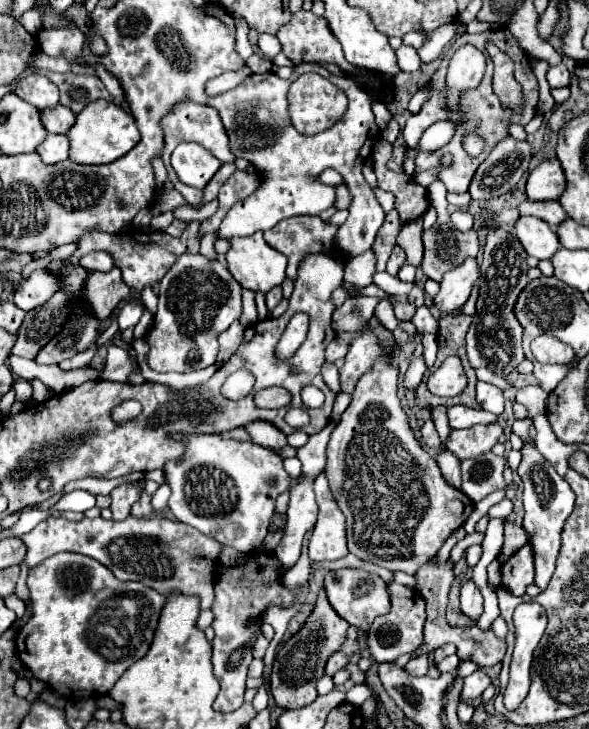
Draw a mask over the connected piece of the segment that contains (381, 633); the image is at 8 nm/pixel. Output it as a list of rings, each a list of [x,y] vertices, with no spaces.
[[[391,583],[389,585],[389,595],[391,595],[391,609],[385,615],[379,615],[375,623],[371,625],[371,631],[367,631],[367,647],[371,651],[371,657],[381,663],[381,661],[395,661],[399,655],[415,651],[421,641],[423,641],[423,623],[425,623],[425,601],[419,591]]]

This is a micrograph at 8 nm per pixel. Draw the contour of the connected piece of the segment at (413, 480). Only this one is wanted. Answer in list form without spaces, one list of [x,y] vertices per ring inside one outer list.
[[[372,317],[368,325],[380,340],[383,356],[375,361],[371,371],[363,375],[363,379],[359,379],[359,383],[355,385],[353,401],[331,433],[325,471],[331,493],[339,509],[347,517],[349,551],[359,559],[371,561],[389,571],[403,571],[407,575],[413,575],[441,549],[445,539],[465,523],[465,519],[473,511],[473,501],[459,489],[447,485],[437,467],[437,461],[417,443],[397,399],[399,367],[388,357],[390,351],[397,351],[393,333],[385,329],[377,317]]]

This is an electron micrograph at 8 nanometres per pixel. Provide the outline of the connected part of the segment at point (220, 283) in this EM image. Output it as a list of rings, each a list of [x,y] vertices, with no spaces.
[[[181,255],[173,267],[167,271],[167,275],[159,281],[159,305],[157,313],[153,317],[153,323],[149,331],[145,333],[145,339],[149,343],[149,355],[147,365],[157,373],[167,371],[197,371],[205,369],[215,363],[217,357],[217,337],[241,315],[241,287],[231,279],[227,267],[223,267],[219,261],[209,259],[205,255]]]

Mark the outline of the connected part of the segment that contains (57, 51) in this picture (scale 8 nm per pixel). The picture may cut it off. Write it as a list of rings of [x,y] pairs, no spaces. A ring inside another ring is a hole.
[[[69,23],[67,29],[43,29],[37,35],[39,47],[51,57],[69,57],[69,63],[75,63],[83,51],[83,35]]]

